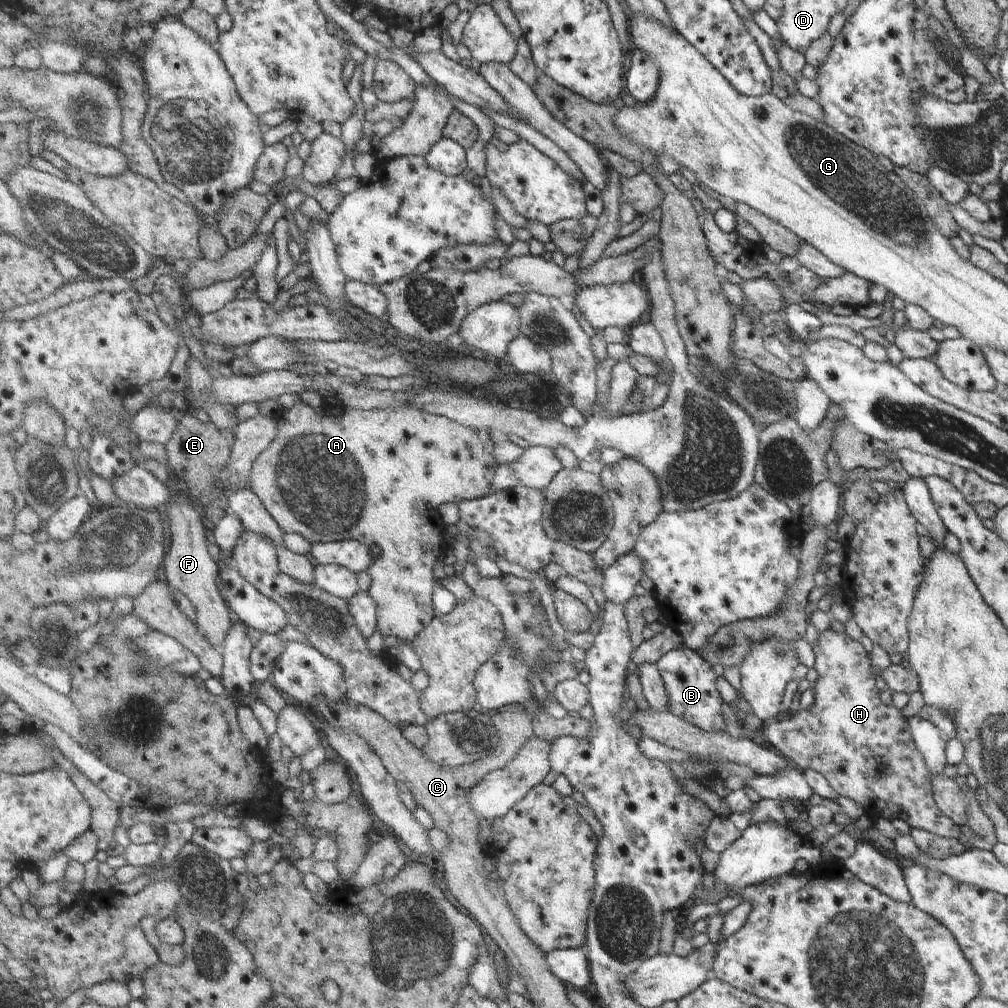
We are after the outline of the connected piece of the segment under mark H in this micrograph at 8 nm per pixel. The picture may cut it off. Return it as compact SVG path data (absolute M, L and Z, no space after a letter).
M826 629L817 636L812 652L812 668L817 673L817 679L811 686L813 705L806 710L799 708L785 720L761 724L761 743L771 744L799 772L810 769L823 776L838 797L846 797L859 804L872 822L879 818L903 821L910 828L922 829L945 839L959 840L961 834L958 829L939 812L932 800L931 776L911 743L901 711L880 702L868 654L861 644L848 638L845 633L837 634Z

